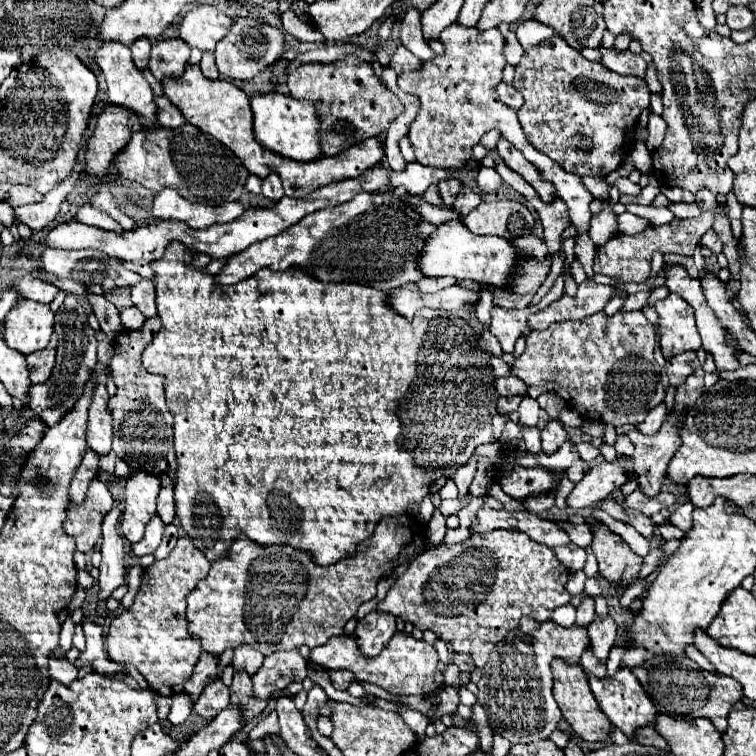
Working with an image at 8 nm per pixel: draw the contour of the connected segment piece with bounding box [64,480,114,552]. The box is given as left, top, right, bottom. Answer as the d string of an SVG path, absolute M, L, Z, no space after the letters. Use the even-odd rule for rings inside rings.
M94 480L88 488L88 500L80 508L68 508L64 530L66 534L74 536L76 548L80 552L90 552L98 544L98 538L102 534L102 520L112 510L112 506L114 500L108 492L108 486L100 480Z

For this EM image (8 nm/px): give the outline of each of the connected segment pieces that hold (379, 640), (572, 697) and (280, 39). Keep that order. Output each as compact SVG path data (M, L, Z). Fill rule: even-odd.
M370 612L356 624L356 644L366 658L376 658L396 632L396 618L386 612Z
M558 660L558 664L554 664L554 698L558 700L558 706L560 706L562 714L564 714L564 718L568 720L568 724L572 726L572 730L582 740L602 742L612 732L612 724L604 716L604 712L598 708L598 704L594 700L594 694L592 694L590 686L588 686L588 678L586 678L580 664L568 666L568 664L562 664L562 660Z
M236 18L226 38L214 50L214 60L222 76L232 78L232 80L250 80L258 72L268 68L268 64L272 64L280 56L282 48L284 48L284 36L280 34L280 30L268 24L262 24L260 20Z

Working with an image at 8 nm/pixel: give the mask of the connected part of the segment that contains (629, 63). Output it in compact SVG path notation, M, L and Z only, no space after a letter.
M598 48L602 52L602 64L622 76L636 76L636 78L644 78L648 64L642 60L642 56L632 54L630 50L626 52L618 52L614 48Z

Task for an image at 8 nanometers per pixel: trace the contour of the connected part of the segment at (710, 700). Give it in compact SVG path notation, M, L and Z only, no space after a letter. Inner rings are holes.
M672 666L668 668L654 668L648 670L650 674L650 686L652 688L652 702L658 708L660 714L668 714L668 716L678 716L684 720L694 720L694 718L708 718L712 720L712 724L716 726L718 732L726 732L726 720L728 714L734 706L734 702L742 700L742 686L738 682L734 682L728 676L720 676L720 674L710 674L704 670L676 670Z

